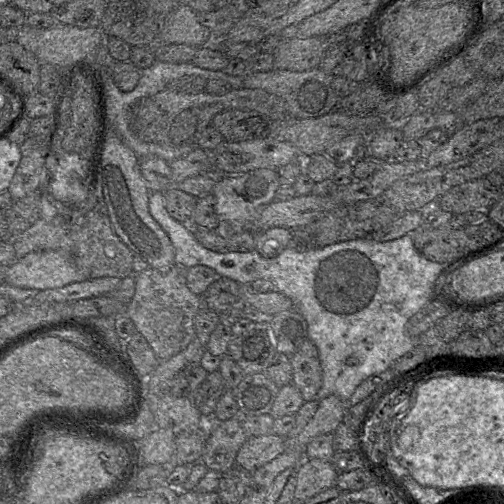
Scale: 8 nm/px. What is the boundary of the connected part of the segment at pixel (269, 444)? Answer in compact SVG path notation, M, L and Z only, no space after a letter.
M275 433L247 437L235 457L235 466L253 473L286 449L286 439Z

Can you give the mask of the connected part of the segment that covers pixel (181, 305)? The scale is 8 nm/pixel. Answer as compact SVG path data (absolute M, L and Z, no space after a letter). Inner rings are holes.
M174 263L174 265L169 269L157 270L148 267L146 270L142 271L141 273L129 275L129 276L134 276L135 292L132 299L126 305L125 315L127 315L133 321L137 331L144 336L144 338L147 340L147 342L149 343L149 345L151 346L152 350L154 351L155 355L159 360L167 360L173 357L174 355L178 354L180 351L186 348L188 344L196 337L195 328L194 328L194 317L197 314L197 312L201 309L201 296L194 294L188 288L186 283L187 269L188 269L187 267L183 267L181 265Z

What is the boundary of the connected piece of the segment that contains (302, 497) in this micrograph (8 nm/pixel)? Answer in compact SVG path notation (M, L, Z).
M303 458L296 468L294 499L304 502L321 491L336 486L338 473L331 460Z

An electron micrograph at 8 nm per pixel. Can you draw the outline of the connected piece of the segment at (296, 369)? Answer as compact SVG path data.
M305 340L291 356L291 365L292 384L300 391L304 402L316 399L322 385L322 368L316 346L310 340Z

